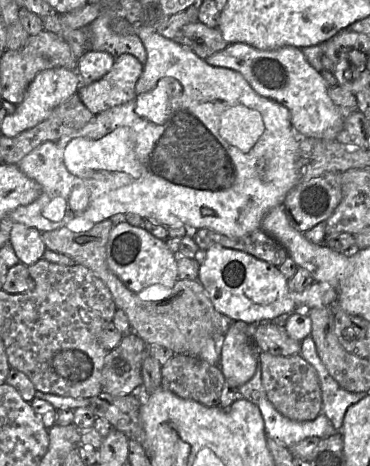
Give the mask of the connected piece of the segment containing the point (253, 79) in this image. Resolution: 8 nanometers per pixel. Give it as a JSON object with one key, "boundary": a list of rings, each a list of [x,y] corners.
{"boundary":[[[235,43],[229,44],[227,48],[209,56],[205,61],[210,66],[240,73],[257,94],[287,107],[292,127],[300,137],[336,140],[343,128],[344,119],[329,97],[329,88],[299,48],[285,46],[262,51],[244,43]]]}

